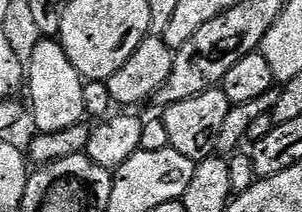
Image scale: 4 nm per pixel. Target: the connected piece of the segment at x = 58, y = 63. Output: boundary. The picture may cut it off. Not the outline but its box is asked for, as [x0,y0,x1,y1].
[28,36,86,133]

